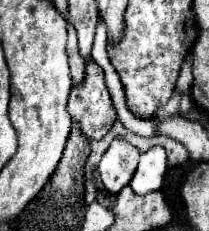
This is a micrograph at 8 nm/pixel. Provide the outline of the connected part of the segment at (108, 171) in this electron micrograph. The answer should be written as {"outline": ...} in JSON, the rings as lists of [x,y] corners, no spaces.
{"outline":[[[116,136],[98,164],[100,180],[104,188],[116,194],[124,186],[128,186],[132,180],[132,174],[136,172],[138,158],[140,158],[140,150],[130,142],[126,142],[124,138]]]}

